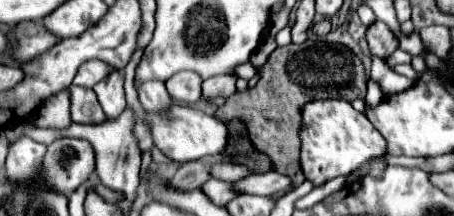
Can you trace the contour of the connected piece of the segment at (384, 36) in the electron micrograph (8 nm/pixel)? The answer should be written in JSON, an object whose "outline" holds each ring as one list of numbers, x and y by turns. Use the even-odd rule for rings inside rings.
{"outline":[[375,21,375,23,367,29,367,41,369,41,371,55,381,57,383,61,389,59,389,55,399,47,397,35,395,35,383,21]]}

